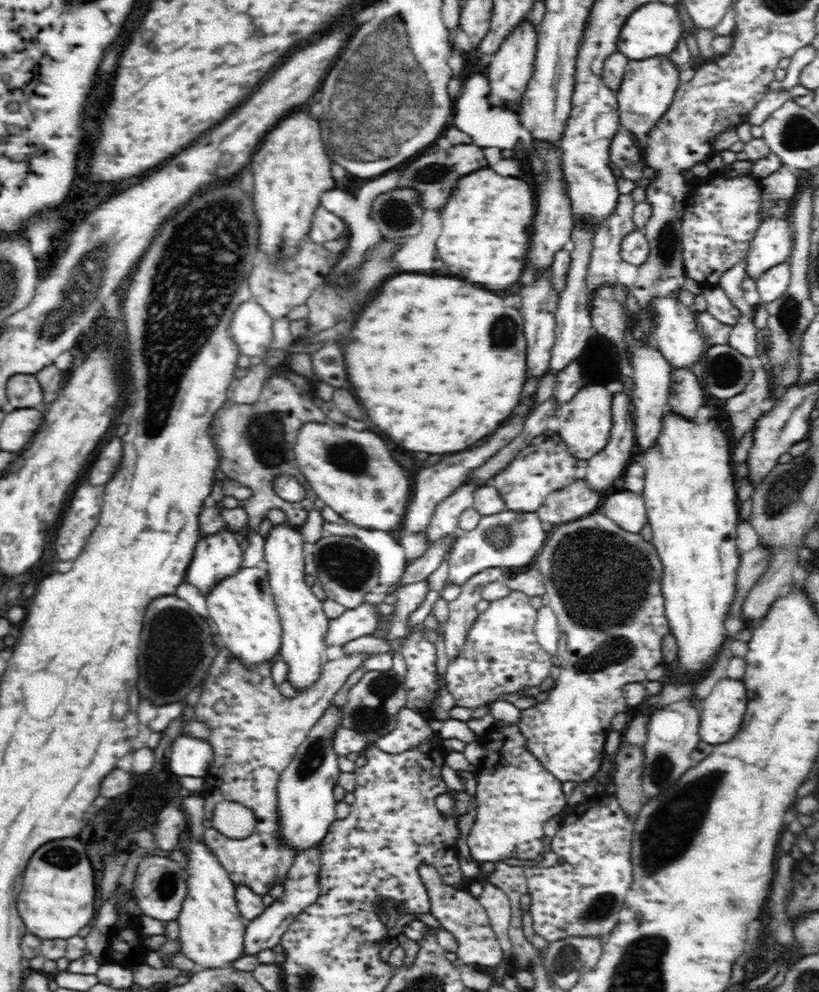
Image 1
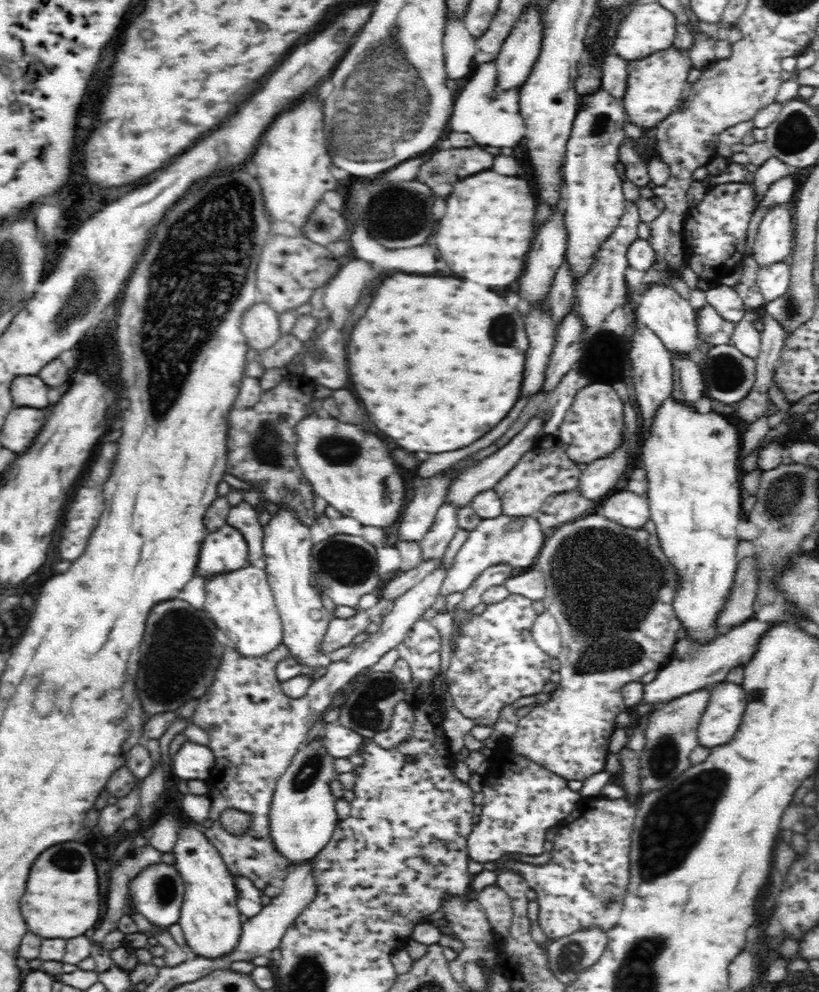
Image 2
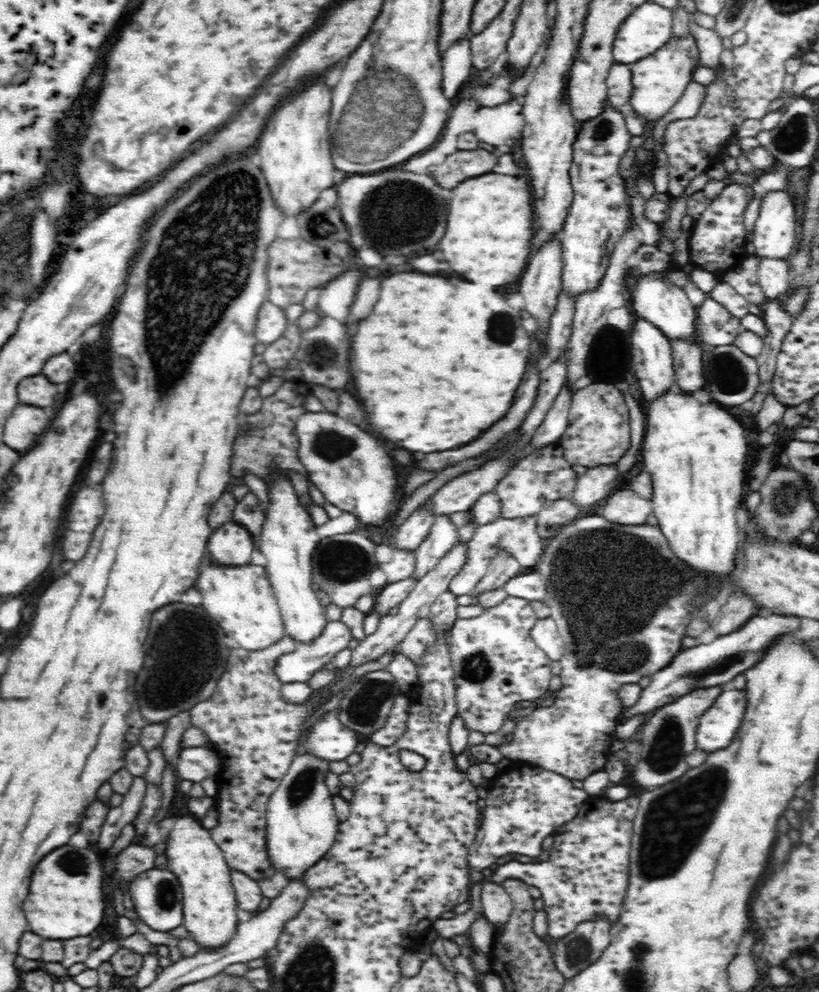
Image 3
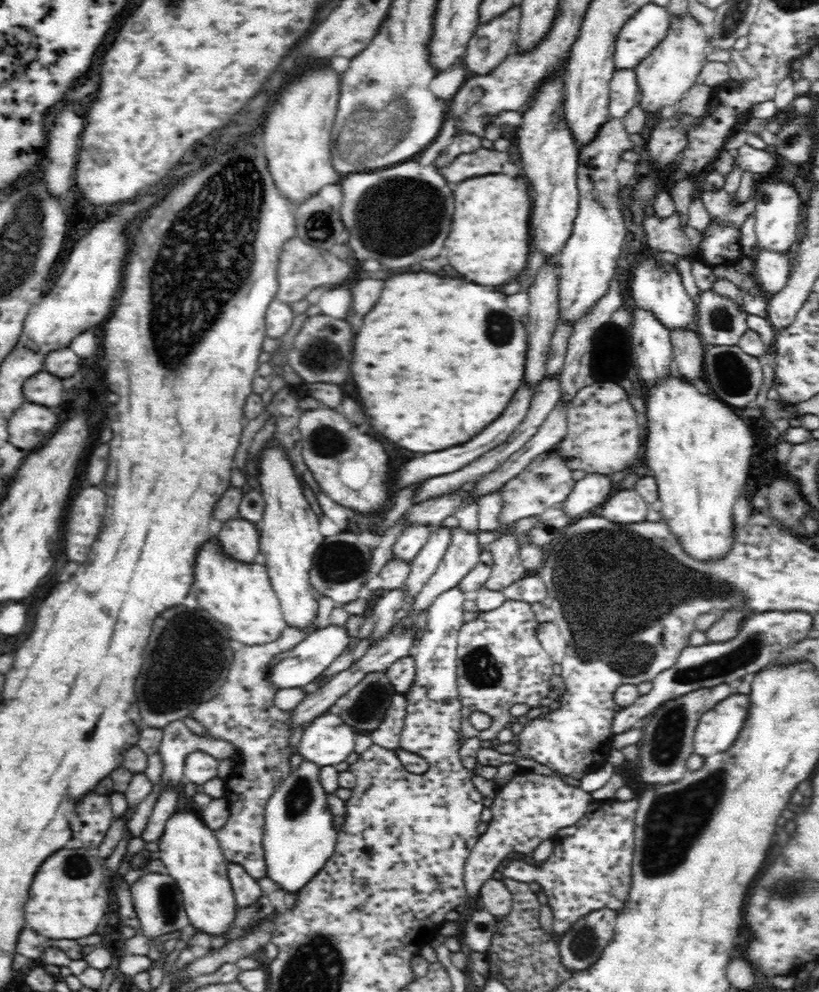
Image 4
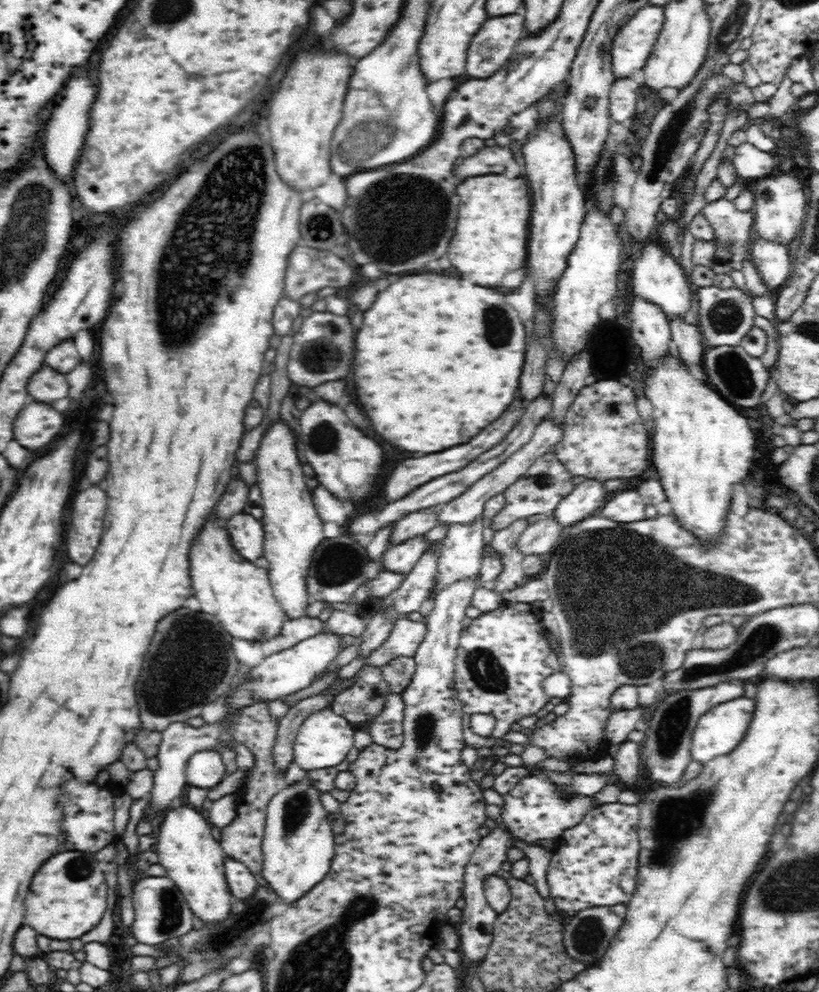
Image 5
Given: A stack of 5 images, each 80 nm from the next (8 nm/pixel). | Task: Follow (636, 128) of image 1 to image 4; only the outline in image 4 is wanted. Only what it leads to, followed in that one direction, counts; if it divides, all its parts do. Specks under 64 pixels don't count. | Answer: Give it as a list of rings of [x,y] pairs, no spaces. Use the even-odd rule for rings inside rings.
[[[674,18],[667,34],[658,46],[642,60],[641,64],[634,66],[638,84],[636,105],[644,112],[660,113],[664,108],[672,108],[678,99],[697,82],[702,67],[706,63],[706,32],[702,26],[692,18],[678,20]]]

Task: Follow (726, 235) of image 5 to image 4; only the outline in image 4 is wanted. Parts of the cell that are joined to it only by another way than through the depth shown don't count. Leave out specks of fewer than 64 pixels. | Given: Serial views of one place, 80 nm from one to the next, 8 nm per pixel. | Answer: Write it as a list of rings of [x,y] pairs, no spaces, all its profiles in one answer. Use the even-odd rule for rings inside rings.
[[[723,188],[704,189],[700,197],[704,201],[711,218],[720,221],[720,223],[730,223],[734,227],[740,228],[746,220],[746,216],[754,212],[753,197],[747,202],[740,203],[740,205],[732,205],[730,195]]]

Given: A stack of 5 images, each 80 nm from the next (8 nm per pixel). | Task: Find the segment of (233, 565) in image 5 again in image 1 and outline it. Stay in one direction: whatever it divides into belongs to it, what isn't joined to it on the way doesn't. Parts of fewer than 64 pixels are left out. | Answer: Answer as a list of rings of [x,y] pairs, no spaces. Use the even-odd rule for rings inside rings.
[[[257,567],[241,568],[235,575],[230,575],[217,583],[205,597],[209,617],[217,624],[217,637],[222,646],[226,646],[226,649],[230,650],[230,654],[234,658],[238,659],[246,667],[255,667],[259,663],[274,660],[275,655],[281,649],[282,627],[267,570]]]

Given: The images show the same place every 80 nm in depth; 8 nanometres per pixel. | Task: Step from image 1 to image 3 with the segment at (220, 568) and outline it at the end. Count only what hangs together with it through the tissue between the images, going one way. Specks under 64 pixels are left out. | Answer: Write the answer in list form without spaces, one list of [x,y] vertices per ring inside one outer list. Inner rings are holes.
[[[227,522],[213,531],[205,560],[213,560],[221,566],[249,565],[255,547],[257,545],[245,527]]]

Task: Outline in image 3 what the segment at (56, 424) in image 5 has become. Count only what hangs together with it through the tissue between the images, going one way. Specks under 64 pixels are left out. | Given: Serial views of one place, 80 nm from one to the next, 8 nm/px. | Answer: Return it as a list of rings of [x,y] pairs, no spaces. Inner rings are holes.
[[[18,406],[4,428],[4,444],[14,450],[24,450],[36,444],[36,440],[44,434],[46,426],[50,426],[50,418],[44,408],[34,406]]]

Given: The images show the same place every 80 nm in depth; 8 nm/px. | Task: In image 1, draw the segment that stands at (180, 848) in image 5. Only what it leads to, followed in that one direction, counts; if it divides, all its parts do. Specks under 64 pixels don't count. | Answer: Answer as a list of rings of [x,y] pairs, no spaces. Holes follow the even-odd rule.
[[[188,840],[187,895],[177,919],[180,923],[181,953],[194,962],[200,971],[232,967],[244,955],[246,926],[237,908],[234,885],[217,855],[200,841]]]

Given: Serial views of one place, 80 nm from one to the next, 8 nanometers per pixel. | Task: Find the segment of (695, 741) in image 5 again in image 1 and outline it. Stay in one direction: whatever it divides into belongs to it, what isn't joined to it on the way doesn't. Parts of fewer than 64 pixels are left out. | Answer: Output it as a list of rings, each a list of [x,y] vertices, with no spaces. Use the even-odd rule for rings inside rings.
[[[722,678],[700,702],[699,735],[705,743],[719,745],[734,738],[747,708],[746,686],[741,680]]]

